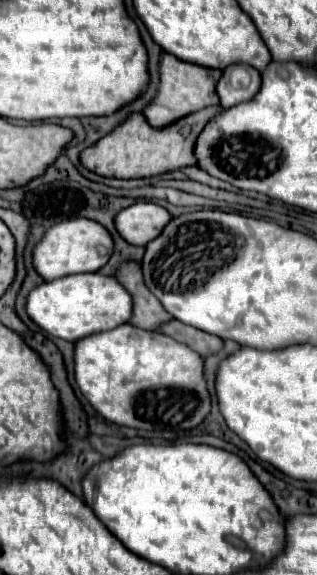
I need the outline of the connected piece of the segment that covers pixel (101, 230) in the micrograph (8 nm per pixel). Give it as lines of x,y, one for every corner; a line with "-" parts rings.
74,218
48,228
46,236
34,250
34,266
44,280
56,280
60,276
70,276
70,274
98,272
108,264
112,252
114,252
114,240
102,224
88,218

